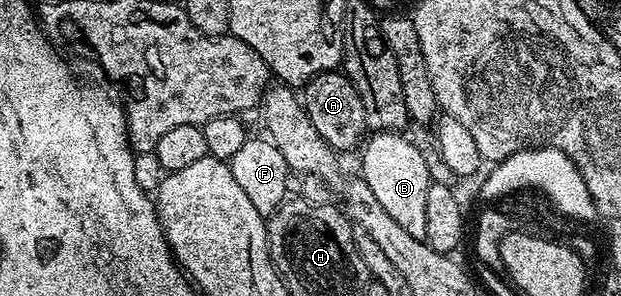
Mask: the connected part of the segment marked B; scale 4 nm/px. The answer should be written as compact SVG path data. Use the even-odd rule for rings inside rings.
M374 132L372 136L360 150L359 176L367 183L367 187L371 187L391 219L395 219L395 223L399 223L399 227L404 227L415 239L423 241L427 235L427 191L431 184L423 155L418 146L401 137L405 135L400 132Z

